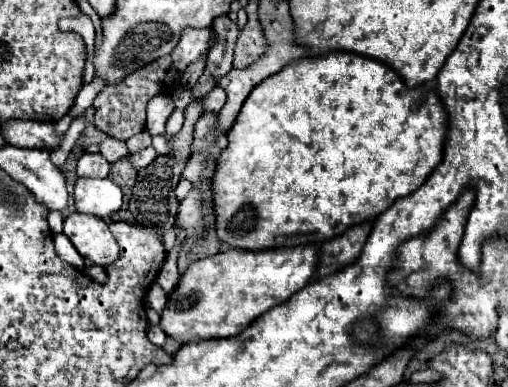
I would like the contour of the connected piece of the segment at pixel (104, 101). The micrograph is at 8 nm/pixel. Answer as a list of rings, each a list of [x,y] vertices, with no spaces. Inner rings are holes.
[[[170,55],[160,57],[152,63],[148,63],[146,67],[138,69],[136,73],[128,75],[126,79],[122,79],[122,83],[104,87],[94,99],[94,125],[96,125],[96,129],[100,129],[106,135],[110,135],[114,139],[120,139],[120,141],[126,141],[132,135],[144,131],[148,101],[152,97],[156,97],[158,93],[168,93],[166,71],[170,69],[170,63],[172,63]]]

